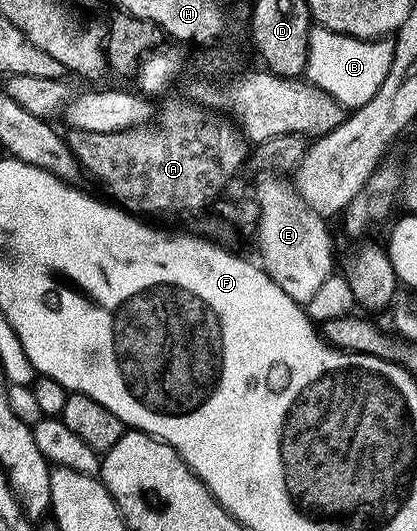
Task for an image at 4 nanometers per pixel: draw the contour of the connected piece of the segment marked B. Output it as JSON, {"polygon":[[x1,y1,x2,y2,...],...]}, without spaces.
{"polygon":[[315,26,307,43,307,72,319,72,317,87,332,96,338,104,358,106,367,104,369,98,377,94,377,86,381,86,381,82,385,82,385,74,389,74,394,53,394,39,359,40,356,36]]}

